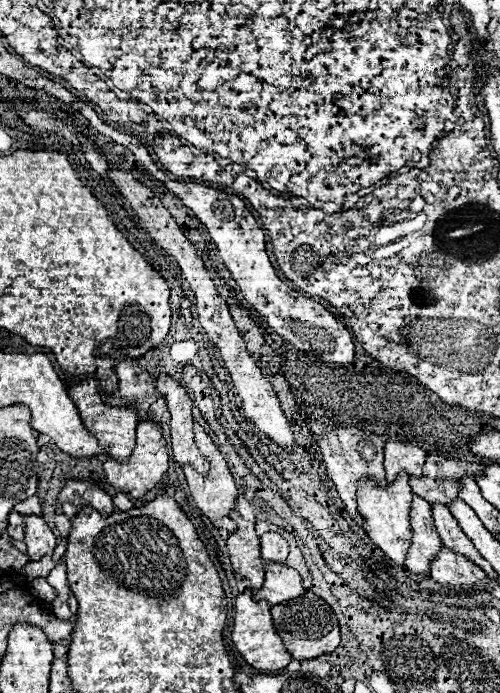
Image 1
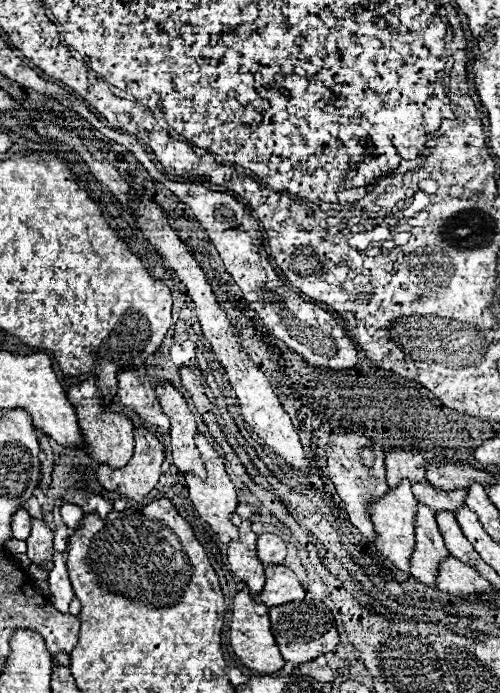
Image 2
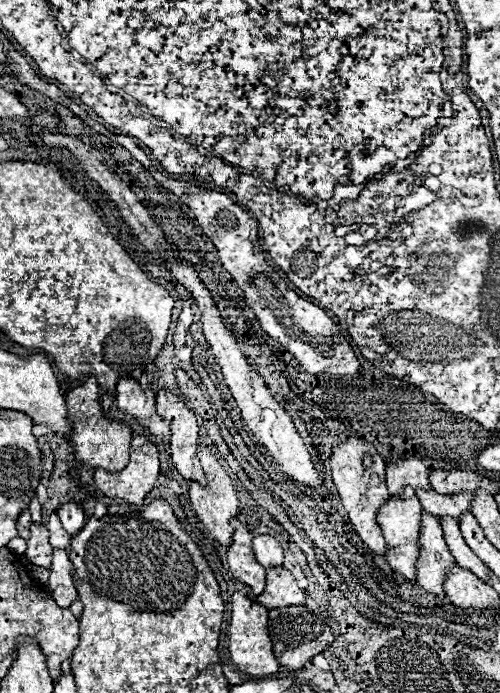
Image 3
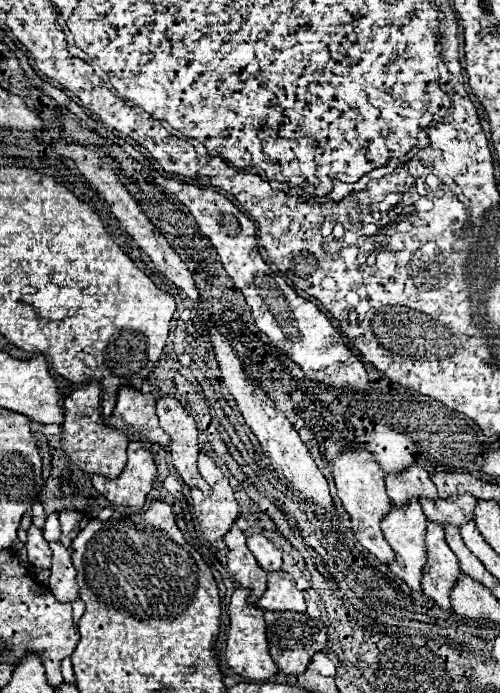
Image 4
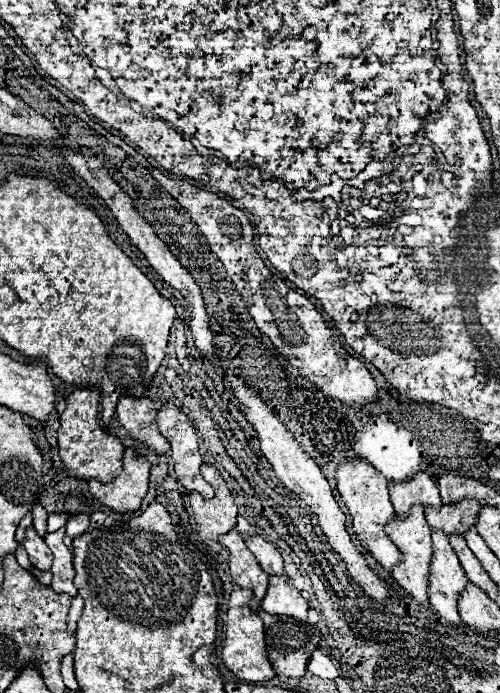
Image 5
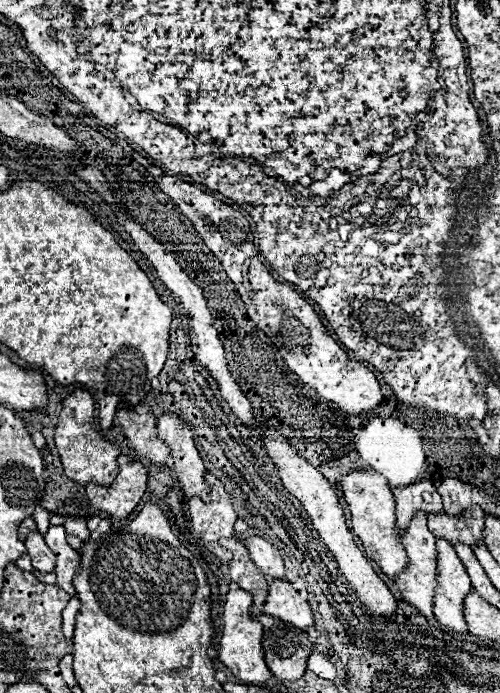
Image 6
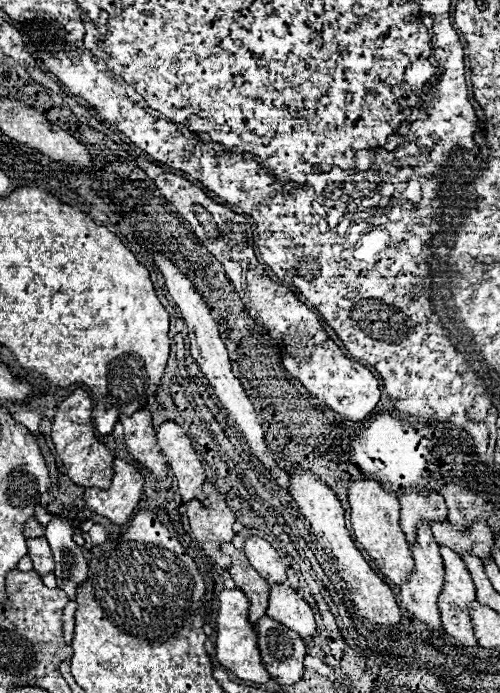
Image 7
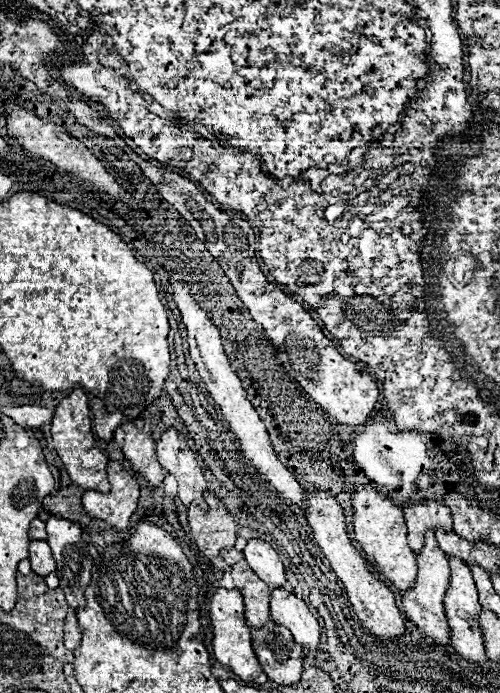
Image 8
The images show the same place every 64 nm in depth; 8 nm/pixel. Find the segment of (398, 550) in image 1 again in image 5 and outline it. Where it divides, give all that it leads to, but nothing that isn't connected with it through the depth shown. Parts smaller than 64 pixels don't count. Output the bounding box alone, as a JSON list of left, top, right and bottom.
[386,504,432,604]

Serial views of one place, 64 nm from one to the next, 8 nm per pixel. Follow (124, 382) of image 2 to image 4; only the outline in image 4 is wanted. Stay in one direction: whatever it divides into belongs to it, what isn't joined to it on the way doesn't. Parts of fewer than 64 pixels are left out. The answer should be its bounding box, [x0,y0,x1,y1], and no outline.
[116,388,170,446]

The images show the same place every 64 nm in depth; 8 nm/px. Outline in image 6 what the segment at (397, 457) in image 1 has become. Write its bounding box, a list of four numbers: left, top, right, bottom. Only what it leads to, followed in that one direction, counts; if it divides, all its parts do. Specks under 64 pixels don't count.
[392,480,442,528]

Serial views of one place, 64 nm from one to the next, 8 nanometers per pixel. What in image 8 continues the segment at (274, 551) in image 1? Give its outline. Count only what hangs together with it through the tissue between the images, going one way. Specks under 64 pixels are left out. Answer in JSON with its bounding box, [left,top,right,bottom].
[244,538,284,588]

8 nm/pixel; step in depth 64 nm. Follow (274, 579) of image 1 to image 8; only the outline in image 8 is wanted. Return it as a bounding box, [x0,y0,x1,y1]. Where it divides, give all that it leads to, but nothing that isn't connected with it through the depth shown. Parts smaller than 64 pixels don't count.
[270,588,320,648]

